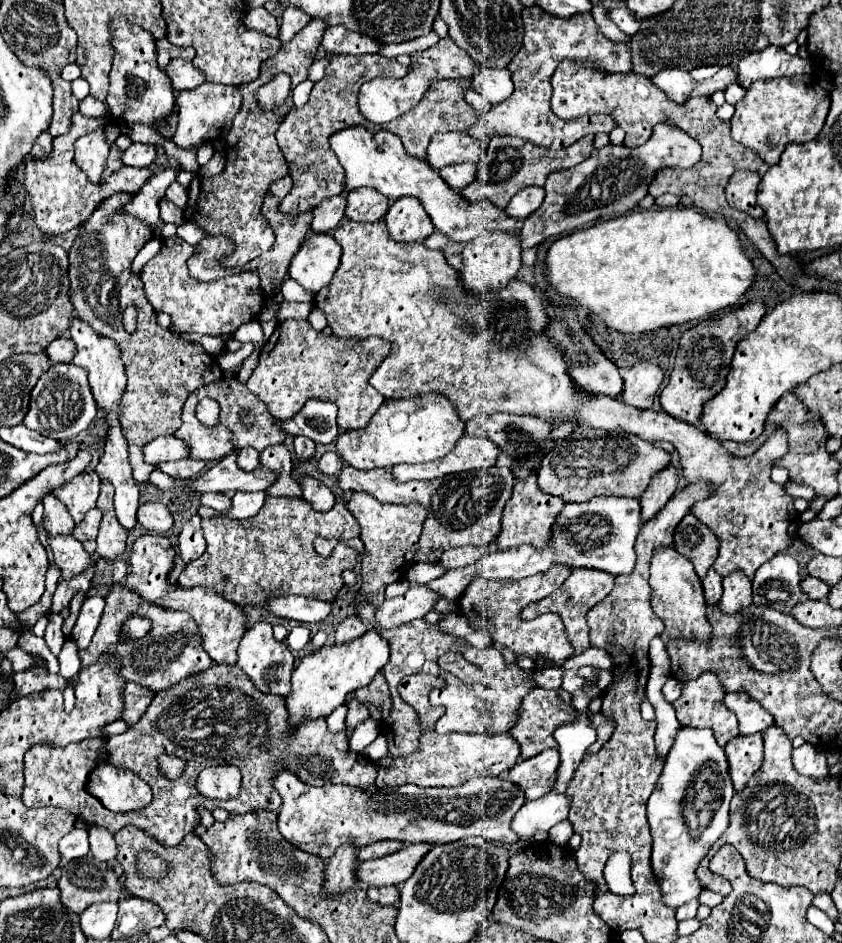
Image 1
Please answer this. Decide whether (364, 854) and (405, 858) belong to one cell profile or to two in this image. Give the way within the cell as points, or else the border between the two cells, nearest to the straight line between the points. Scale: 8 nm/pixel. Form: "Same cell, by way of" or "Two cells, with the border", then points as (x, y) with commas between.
Two cells, with the border (360, 862), (389, 856), (389, 854), (404, 848), (405, 844)

